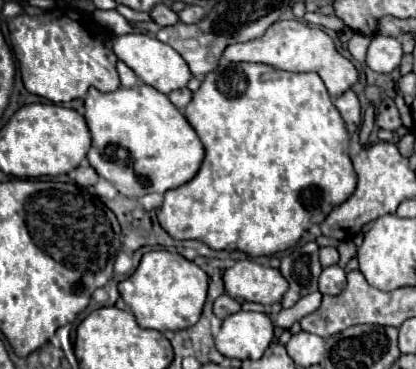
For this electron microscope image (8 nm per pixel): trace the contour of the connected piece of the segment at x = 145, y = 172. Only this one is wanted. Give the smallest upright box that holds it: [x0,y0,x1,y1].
[85,85,203,197]

